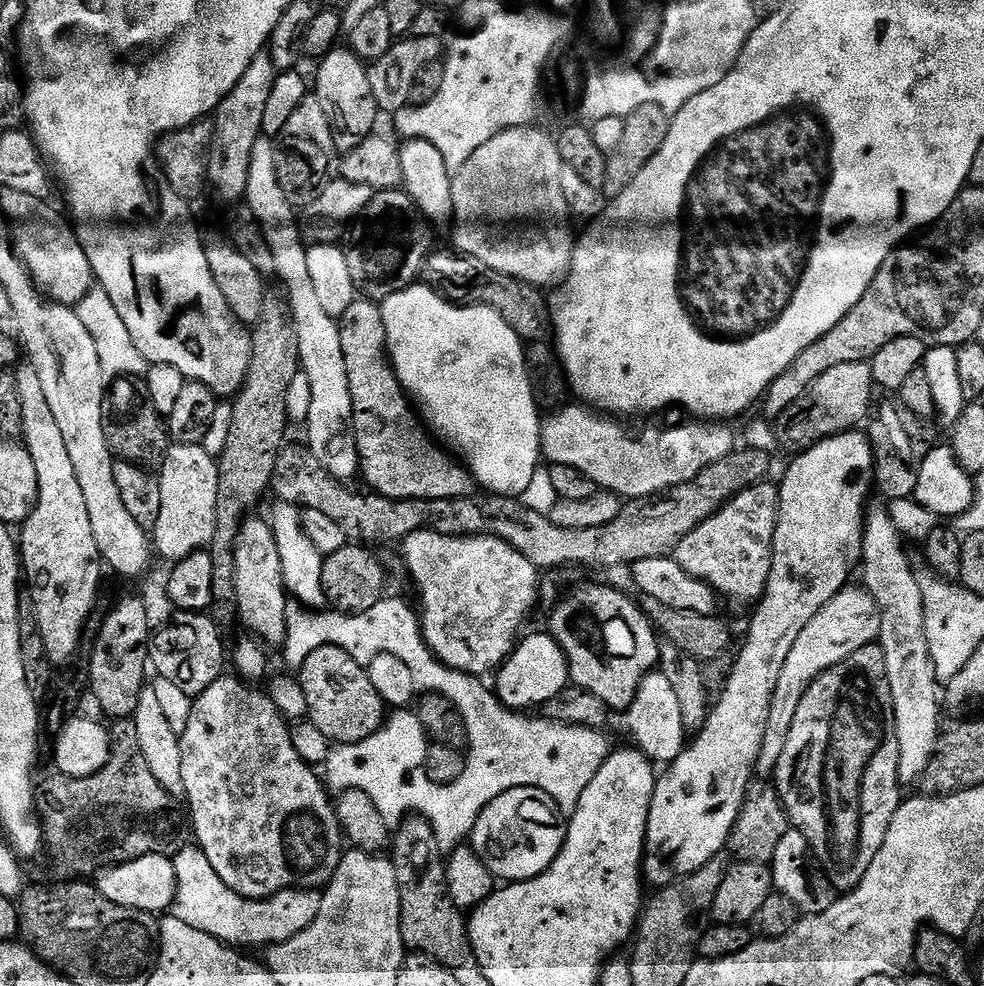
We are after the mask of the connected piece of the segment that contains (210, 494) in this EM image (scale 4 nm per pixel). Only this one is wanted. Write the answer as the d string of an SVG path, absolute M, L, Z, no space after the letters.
M173 443L169 447L164 463L158 469L162 510L158 514L156 527L150 532L159 555L161 552L171 562L179 562L190 554L205 551L211 545L216 536L219 477L217 457L206 454L203 446Z

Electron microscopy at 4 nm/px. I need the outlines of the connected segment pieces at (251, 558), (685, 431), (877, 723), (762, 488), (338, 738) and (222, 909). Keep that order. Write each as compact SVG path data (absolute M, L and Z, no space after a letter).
M249 519L242 524L236 534L236 546L232 549L234 554L234 574L236 575L236 606L239 619L249 628L253 637L259 638L265 645L283 645L288 633L286 622L286 602L290 599L284 587L284 575L282 574L282 558L278 558L278 542L274 542L271 523L267 519Z
M579 406L580 408L564 408L561 412L556 412L552 417L543 421L540 430L540 451L543 459L547 461L549 465L557 464L558 466L570 466L574 470L578 470L582 474L586 474L586 478L590 478L596 483L597 489L605 492L615 492L617 496L621 498L627 498L629 501L636 502L641 498L656 498L661 494L667 494L672 491L673 488L678 487L680 484L690 484L692 481L697 480L705 470L710 466L714 466L718 462L722 462L724 458L732 455L737 451L738 444L732 437L732 432L728 429L729 425L724 422L692 422L696 424L680 424L677 428L628 428L624 429L619 424L621 421L616 418L609 418L604 414L597 414L595 411L589 410L587 407Z
M879 643L867 644L838 666L826 670L806 690L798 706L798 714L794 716L794 726L790 726L786 746L782 746L782 758L778 758L776 763L774 783L788 812L789 825L799 830L806 838L806 842L810 842L812 853L816 856L816 863L823 868L832 887L840 894L847 894L858 887L866 870L870 870L870 862L878 858L878 850L882 850L882 842L886 842L886 830L890 830L890 818L894 818L902 803L902 795L900 796L902 785L898 774L898 734L894 730L894 702L890 690L890 678L886 674L886 654L881 650Z
M761 482L740 492L676 548L674 559L678 566L709 584L717 597L751 605L764 595L772 565L776 518L780 515L780 493L775 483L768 483Z
M322 646L302 662L298 679L306 694L307 719L311 720L333 745L357 744L381 731L386 724L386 705L374 690L365 665L354 662L346 650L338 646Z
M199 846L181 848L172 860L172 865L176 875L176 897L170 909L171 915L186 922L186 926L194 926L194 930L202 930L202 934L218 938L223 944L239 946L241 949L263 949L265 946L286 942L294 938L294 934L302 934L302 930L306 930L306 926L318 918L321 898L319 891L288 888L266 900L245 900L230 890L230 886L226 886L218 874L214 874L214 866L210 866L206 854Z

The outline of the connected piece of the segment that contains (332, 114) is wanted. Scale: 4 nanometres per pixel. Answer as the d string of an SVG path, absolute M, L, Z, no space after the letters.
M336 46L324 55L318 66L320 69L316 72L316 84L314 80L314 95L318 102L322 102L322 110L326 110L332 123L332 130L336 134L337 153L350 153L367 136L377 131L378 109L374 102L374 93L370 90L369 65L358 59L352 53L351 47Z

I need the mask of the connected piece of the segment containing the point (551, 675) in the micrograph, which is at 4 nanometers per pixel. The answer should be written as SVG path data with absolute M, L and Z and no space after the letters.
M525 635L512 649L512 655L495 673L494 695L509 710L528 710L524 708L532 708L535 704L537 706L549 704L569 687L568 659L553 636L543 635L528 637Z

